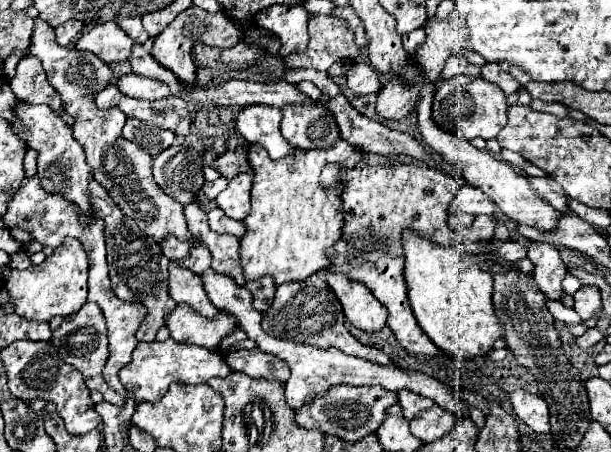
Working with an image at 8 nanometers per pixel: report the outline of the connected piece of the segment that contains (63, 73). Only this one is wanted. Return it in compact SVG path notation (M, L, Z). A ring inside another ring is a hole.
M41 17L35 19L31 45L27 47L25 55L37 57L41 61L49 83L61 95L65 113L69 113L75 119L71 131L85 151L87 165L93 169L91 171L93 179L99 181L99 185L107 189L109 197L117 203L117 207L127 217L131 217L145 235L151 235L157 243L165 241L165 237L169 235L177 237L179 241L189 241L191 251L187 259L173 261L173 263L197 275L205 273L211 267L211 251L203 243L193 239L191 231L187 229L185 217L183 217L183 205L179 205L175 199L167 197L161 189L157 189L153 181L153 173L151 173L151 163L153 163L151 157L145 155L139 145L123 139L121 129L127 117L119 109L99 109L95 105L93 97L99 91L103 91L107 85L115 83L113 69L107 63L103 63L99 57L95 57L95 53L91 51L77 51L75 47L61 47L55 41L55 31Z

